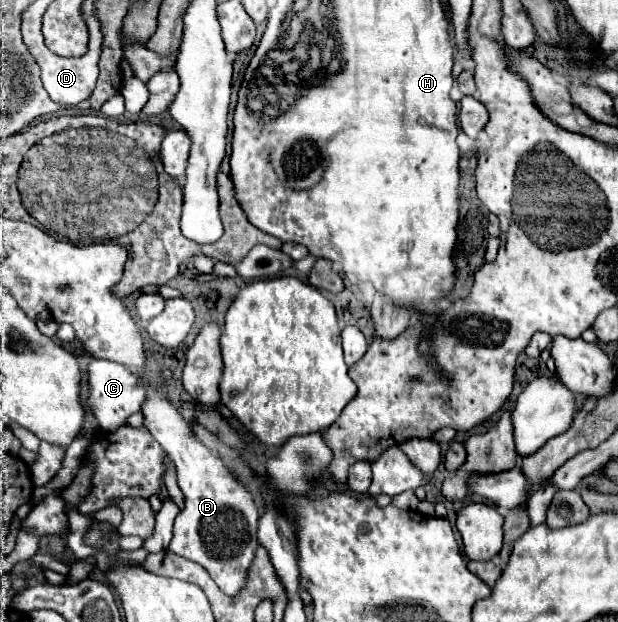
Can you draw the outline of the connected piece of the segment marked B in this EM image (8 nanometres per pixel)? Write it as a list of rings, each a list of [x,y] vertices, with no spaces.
[[[159,396],[147,398],[141,412],[145,416],[145,428],[173,458],[179,488],[185,496],[185,506],[175,518],[169,550],[201,564],[219,588],[227,590],[231,596],[237,594],[243,588],[245,574],[257,546],[257,522],[261,518],[261,506],[257,504],[255,496],[231,476],[217,452],[203,446],[191,434],[191,428],[169,400]]]

